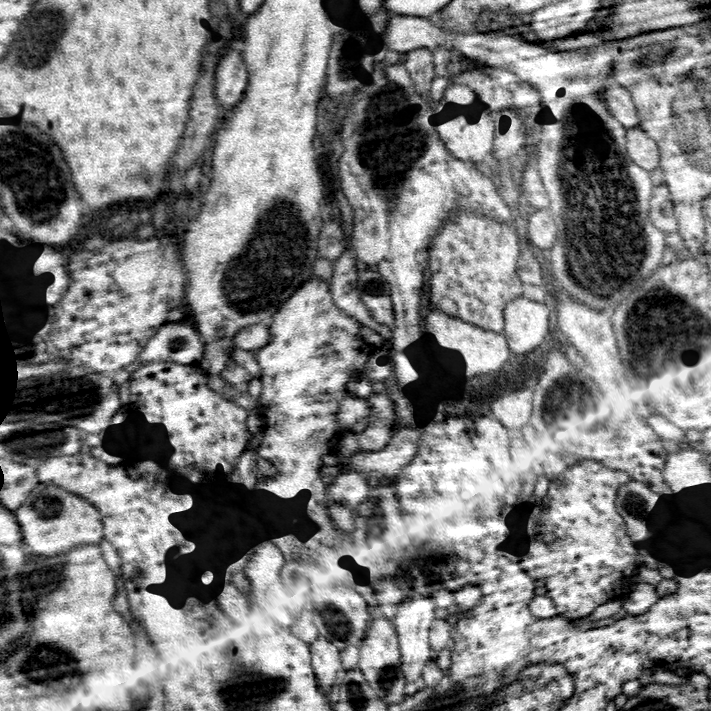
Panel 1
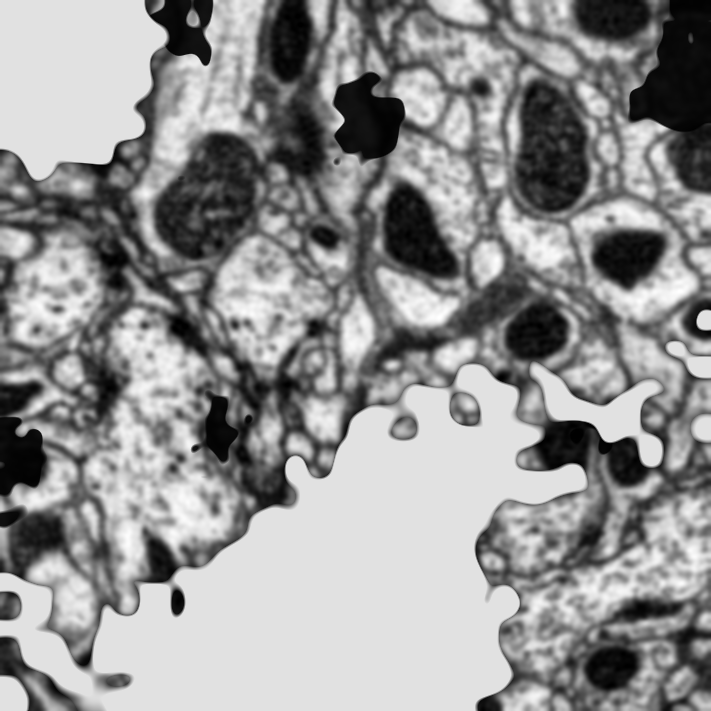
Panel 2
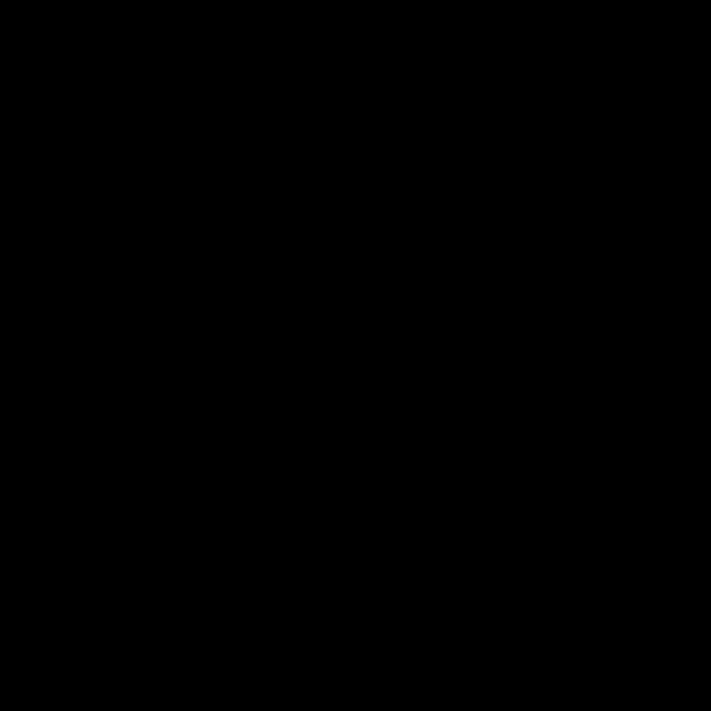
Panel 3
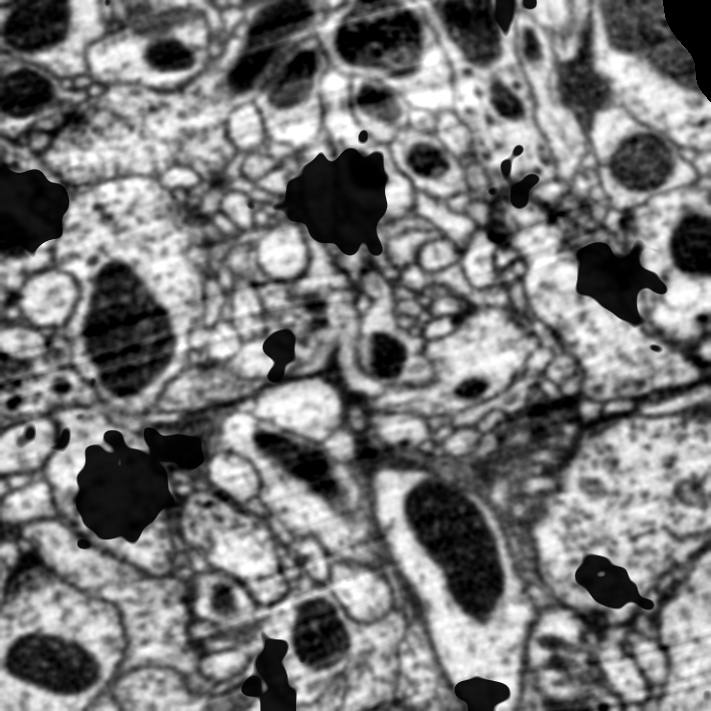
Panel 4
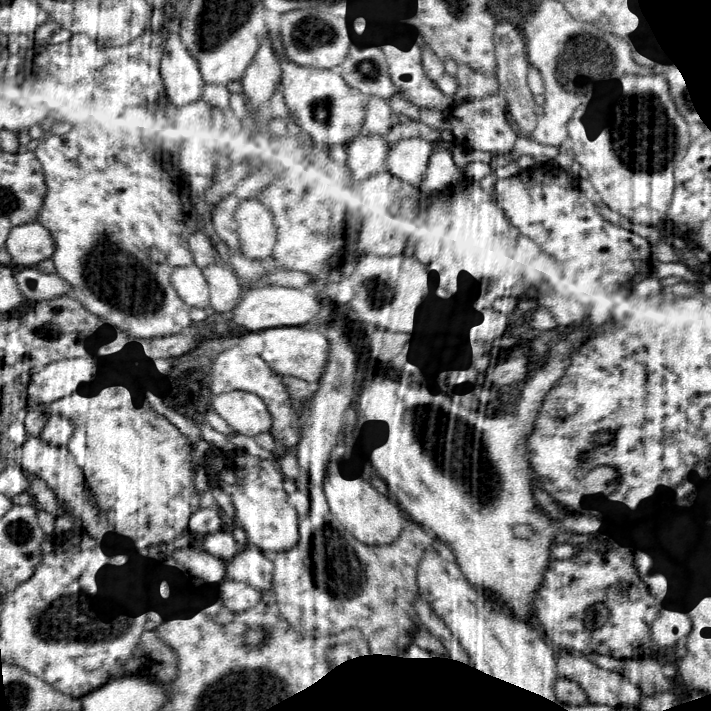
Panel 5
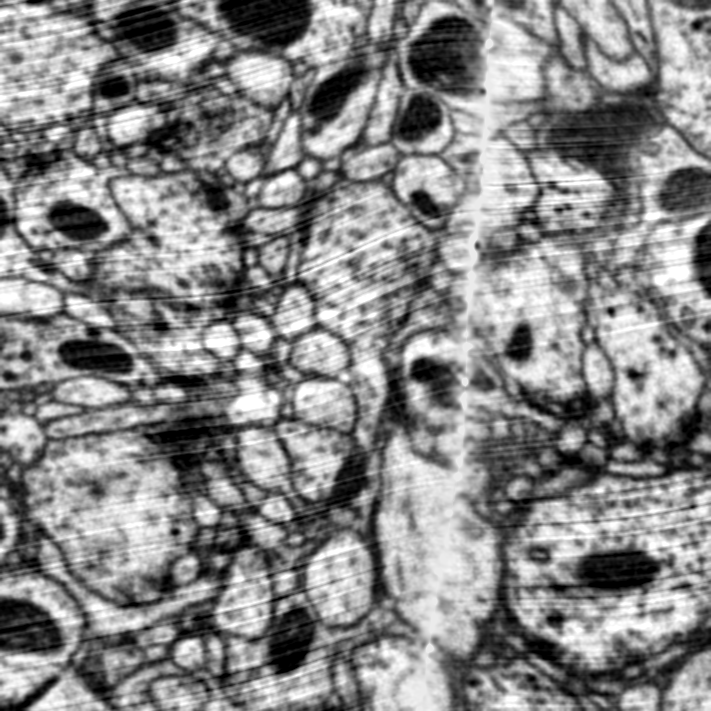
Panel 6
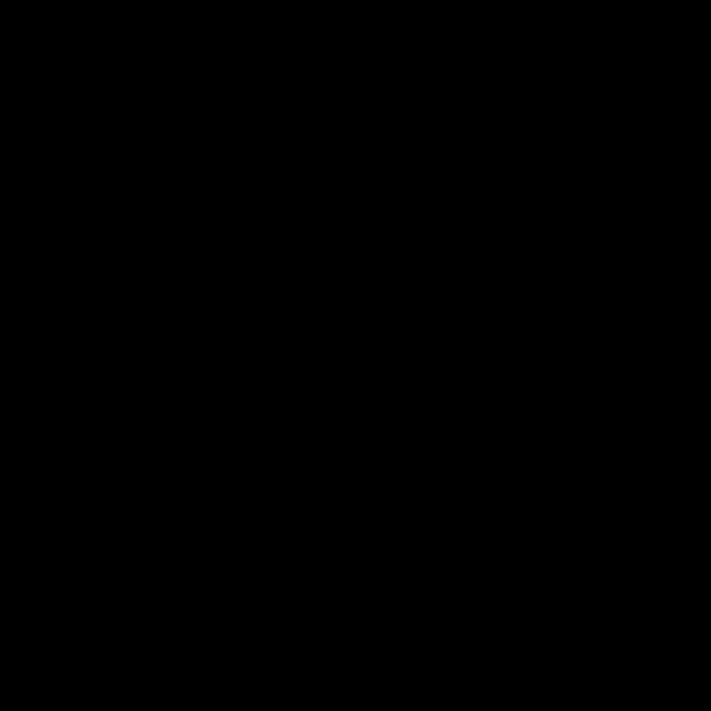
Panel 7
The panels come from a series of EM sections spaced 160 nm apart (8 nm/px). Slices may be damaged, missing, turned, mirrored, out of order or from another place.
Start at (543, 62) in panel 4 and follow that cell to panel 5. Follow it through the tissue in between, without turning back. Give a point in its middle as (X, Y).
(511, 64)

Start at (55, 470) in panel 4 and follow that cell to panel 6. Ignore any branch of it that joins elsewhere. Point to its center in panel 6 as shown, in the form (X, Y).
(106, 499)

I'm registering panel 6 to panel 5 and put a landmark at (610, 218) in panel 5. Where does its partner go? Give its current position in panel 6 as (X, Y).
(671, 348)

